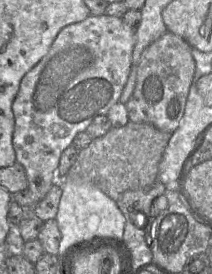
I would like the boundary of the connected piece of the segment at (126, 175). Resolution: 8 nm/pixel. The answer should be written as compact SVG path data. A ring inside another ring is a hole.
M131 121L123 127L112 127L105 135L94 138L80 150L66 176L80 176L116 201L124 192L145 188L157 180L159 163L171 134L151 124Z

